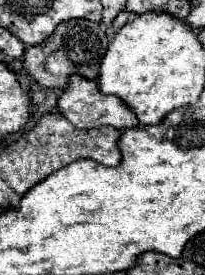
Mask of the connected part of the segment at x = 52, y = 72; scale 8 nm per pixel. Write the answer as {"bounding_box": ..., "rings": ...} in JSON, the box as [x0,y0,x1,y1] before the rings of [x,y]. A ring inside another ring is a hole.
{"bounding_box":[23,20,107,88],"rings":[[[69,20],[55,28],[55,32],[41,44],[29,46],[25,50],[23,66],[37,80],[41,88],[67,88],[69,76],[79,74],[87,80],[97,80],[99,64],[107,50],[107,36],[103,28],[89,20]]]}

